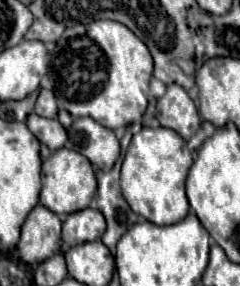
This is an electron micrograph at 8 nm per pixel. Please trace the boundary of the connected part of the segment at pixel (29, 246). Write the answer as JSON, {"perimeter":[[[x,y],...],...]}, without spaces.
{"perimeter":[[[38,204],[26,218],[22,226],[22,238],[18,242],[18,254],[20,258],[34,266],[38,262],[44,262],[46,258],[54,256],[60,250],[60,228],[62,220],[54,212],[50,212],[46,206]]]}

